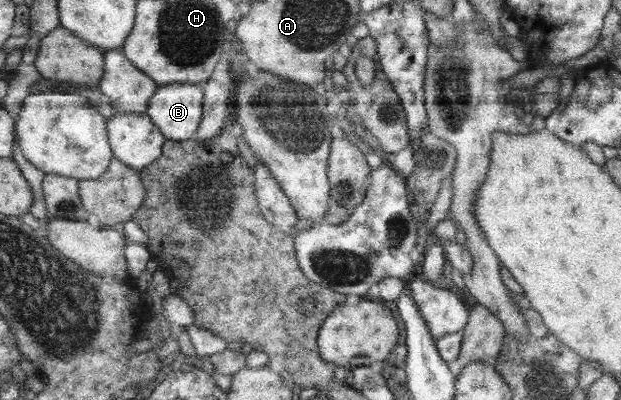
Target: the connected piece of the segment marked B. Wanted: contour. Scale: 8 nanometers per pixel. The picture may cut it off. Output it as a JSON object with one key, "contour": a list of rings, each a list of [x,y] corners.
{"contour":[[[202,84],[161,85],[148,113],[168,139],[197,138],[204,119],[206,92]]]}

